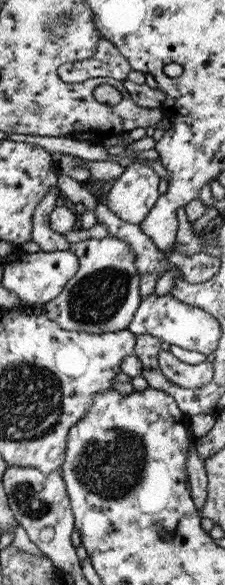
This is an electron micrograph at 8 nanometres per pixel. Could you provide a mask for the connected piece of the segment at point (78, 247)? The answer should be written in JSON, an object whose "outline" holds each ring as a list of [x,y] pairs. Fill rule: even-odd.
{"outline":[[[52,188],[38,204],[33,217],[31,240],[38,243],[40,249],[45,252],[56,250],[74,252],[79,259],[79,268],[77,274],[64,286],[60,295],[44,304],[42,314],[56,320],[56,323],[66,331],[102,335],[102,333],[125,330],[142,301],[139,288],[141,275],[135,266],[136,252],[127,241],[114,236],[68,241],[65,234],[52,231],[49,215],[54,211],[56,198],[60,194],[58,189]]]}

